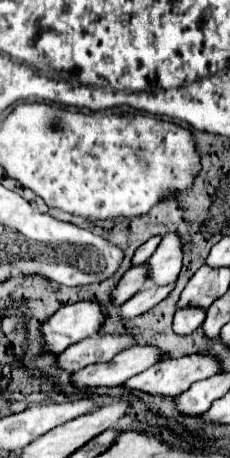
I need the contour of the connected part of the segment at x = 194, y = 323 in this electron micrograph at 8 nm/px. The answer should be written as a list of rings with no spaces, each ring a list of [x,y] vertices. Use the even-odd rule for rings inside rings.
[[[177,309],[175,321],[173,321],[173,331],[175,331],[177,335],[189,335],[189,333],[193,333],[203,321],[205,321],[203,309]]]

